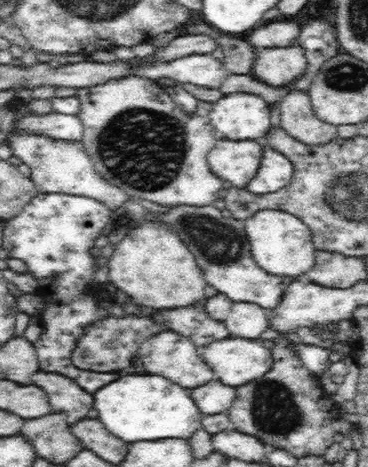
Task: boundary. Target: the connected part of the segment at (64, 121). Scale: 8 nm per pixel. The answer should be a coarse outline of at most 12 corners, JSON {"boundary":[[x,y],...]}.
{"boundary":[[55,112],[25,117],[34,129],[63,142],[81,143],[86,133],[78,115]]}

